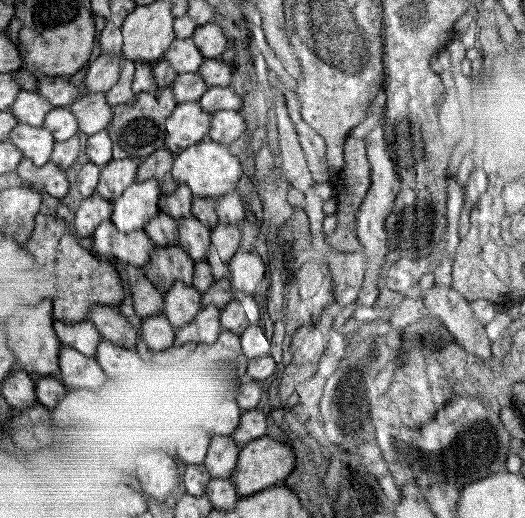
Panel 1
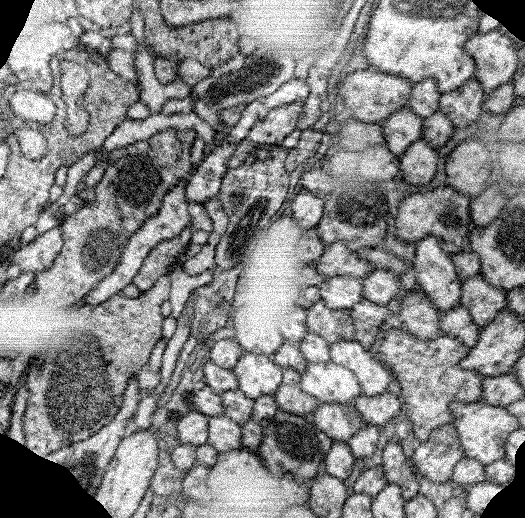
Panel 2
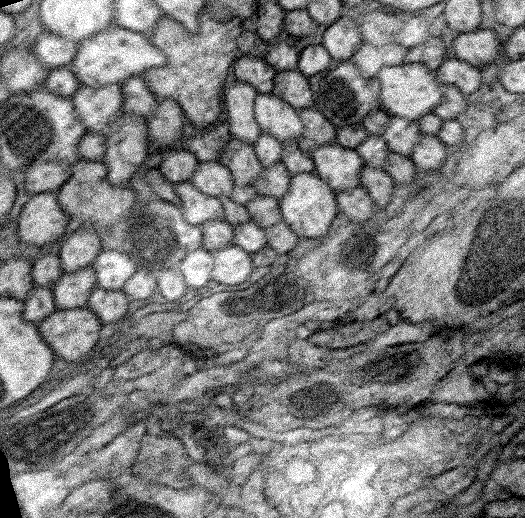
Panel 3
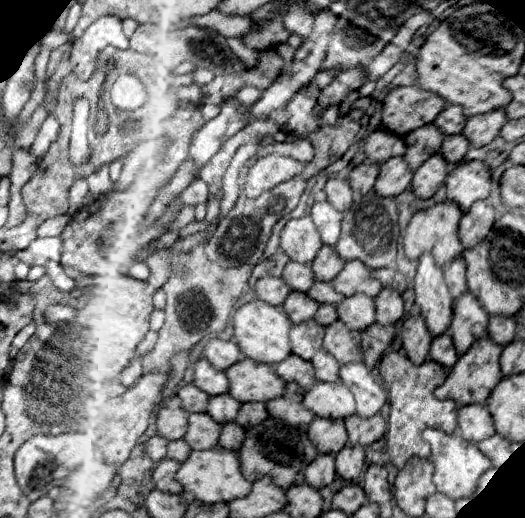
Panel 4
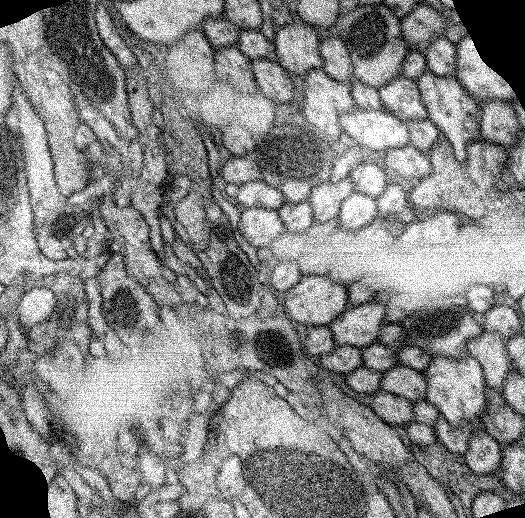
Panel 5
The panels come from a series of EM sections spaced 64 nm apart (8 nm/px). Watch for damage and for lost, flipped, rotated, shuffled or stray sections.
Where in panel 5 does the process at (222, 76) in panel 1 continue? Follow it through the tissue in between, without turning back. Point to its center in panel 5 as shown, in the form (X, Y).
(363, 381)

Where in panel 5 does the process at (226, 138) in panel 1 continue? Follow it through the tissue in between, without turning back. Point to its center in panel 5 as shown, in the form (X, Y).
(320, 340)

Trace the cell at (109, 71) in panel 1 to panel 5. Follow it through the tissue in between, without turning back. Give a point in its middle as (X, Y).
(522, 350)

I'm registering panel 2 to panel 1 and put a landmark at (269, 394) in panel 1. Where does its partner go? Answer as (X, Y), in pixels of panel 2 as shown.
(325, 151)

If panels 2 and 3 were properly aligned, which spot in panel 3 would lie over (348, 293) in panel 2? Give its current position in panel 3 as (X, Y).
(210, 176)

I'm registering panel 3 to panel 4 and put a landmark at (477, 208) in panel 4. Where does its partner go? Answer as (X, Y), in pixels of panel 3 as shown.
(42, 184)

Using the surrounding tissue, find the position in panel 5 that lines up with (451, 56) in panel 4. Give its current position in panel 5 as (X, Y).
(146, 7)

